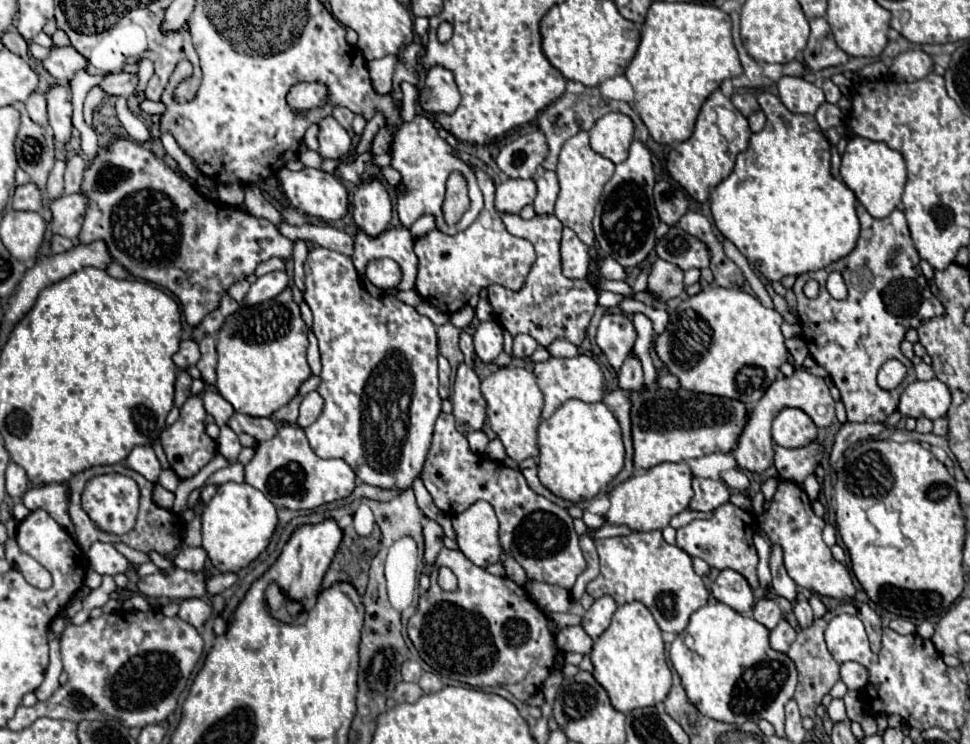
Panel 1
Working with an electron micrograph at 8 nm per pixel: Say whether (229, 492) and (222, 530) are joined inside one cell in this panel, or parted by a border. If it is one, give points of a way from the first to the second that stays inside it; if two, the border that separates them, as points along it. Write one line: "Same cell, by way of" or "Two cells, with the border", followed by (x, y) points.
Same cell, by way of (214, 512)

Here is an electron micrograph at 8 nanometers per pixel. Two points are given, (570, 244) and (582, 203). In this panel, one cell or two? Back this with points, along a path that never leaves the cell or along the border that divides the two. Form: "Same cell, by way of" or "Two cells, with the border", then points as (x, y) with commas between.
Two cells, with the border (564, 228), (572, 229), (588, 247), (590, 251), (588, 276), (590, 278)

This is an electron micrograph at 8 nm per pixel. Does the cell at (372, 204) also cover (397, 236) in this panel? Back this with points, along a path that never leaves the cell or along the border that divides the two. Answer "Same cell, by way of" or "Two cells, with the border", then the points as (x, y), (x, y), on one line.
Two cells, with the border (357, 229), (365, 231), (367, 235), (375, 236), (379, 235), (380, 232), (383, 232), (388, 226), (392, 224)

